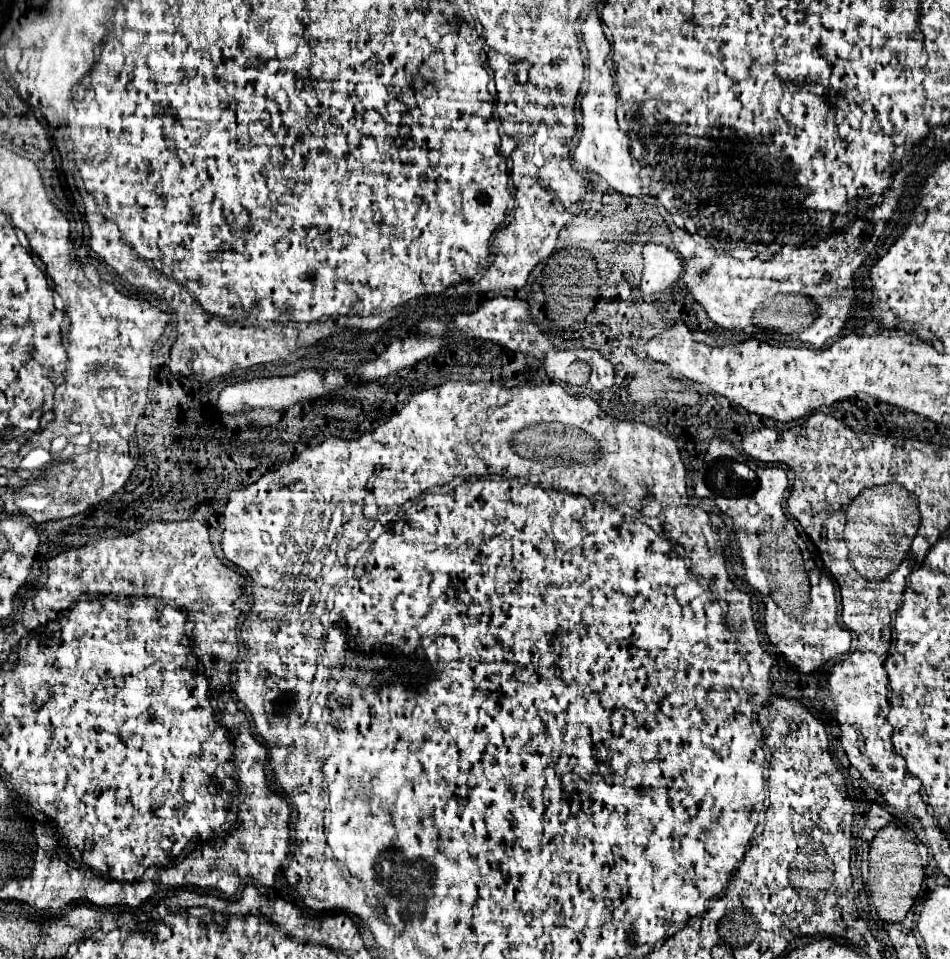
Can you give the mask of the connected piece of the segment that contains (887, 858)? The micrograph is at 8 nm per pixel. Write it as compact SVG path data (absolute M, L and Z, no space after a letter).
M887 824L877 832L869 850L869 890L872 902L879 912L879 918L885 922L899 922L907 916L917 896L923 890L925 868L920 852L927 848L919 841L915 842L915 832L909 826Z

